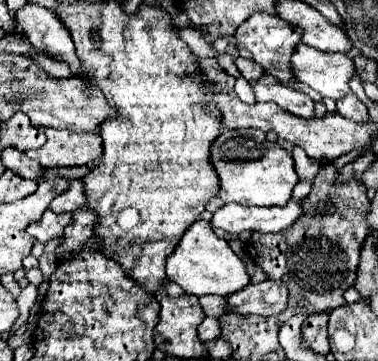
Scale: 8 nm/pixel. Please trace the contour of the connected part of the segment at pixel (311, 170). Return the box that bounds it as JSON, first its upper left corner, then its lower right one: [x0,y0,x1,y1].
[292,147,320,180]

